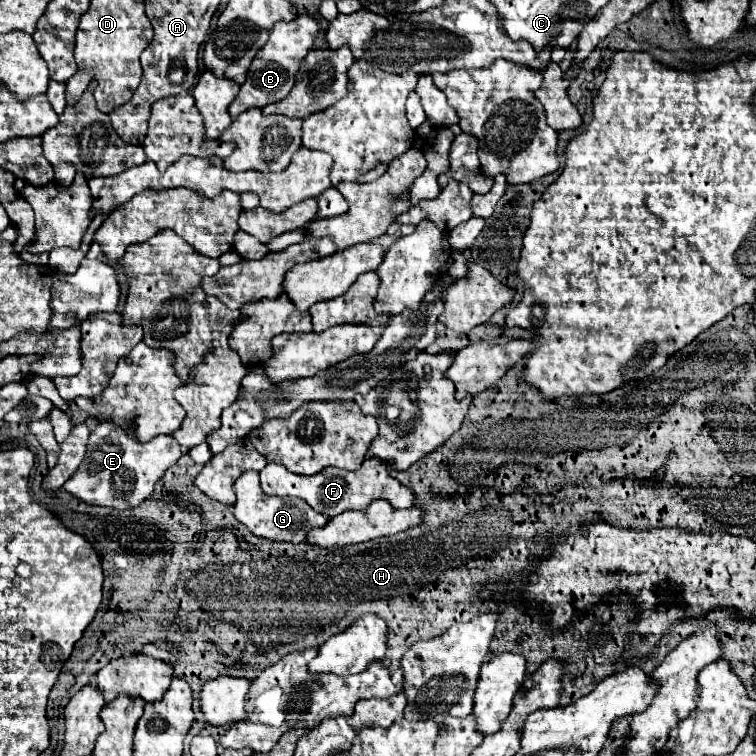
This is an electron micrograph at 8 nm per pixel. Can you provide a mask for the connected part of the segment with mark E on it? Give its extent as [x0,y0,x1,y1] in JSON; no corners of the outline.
[63,422,183,510]

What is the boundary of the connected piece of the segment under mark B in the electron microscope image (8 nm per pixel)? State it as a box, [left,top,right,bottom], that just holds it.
[229,16,319,118]

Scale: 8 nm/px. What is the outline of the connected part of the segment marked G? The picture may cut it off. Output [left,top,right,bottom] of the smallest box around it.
[233,472,325,544]

